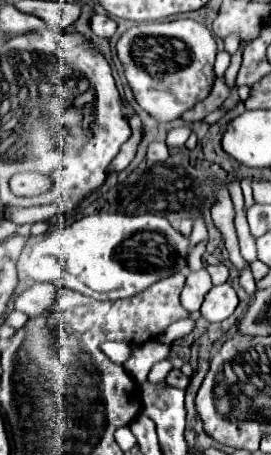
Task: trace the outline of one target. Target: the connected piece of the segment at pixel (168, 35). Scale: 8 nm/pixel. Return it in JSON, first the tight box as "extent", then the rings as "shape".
{"extent":[116,19,216,123],"shape":[[[176,19],[176,21],[150,21],[150,23],[138,23],[132,25],[116,43],[118,59],[124,65],[124,73],[128,79],[128,85],[134,93],[136,103],[142,111],[146,111],[152,119],[170,123],[174,119],[180,119],[184,111],[192,109],[198,101],[202,101],[212,85],[214,85],[214,59],[216,59],[216,41],[212,33],[206,29],[206,25],[194,21],[194,19]]]}

